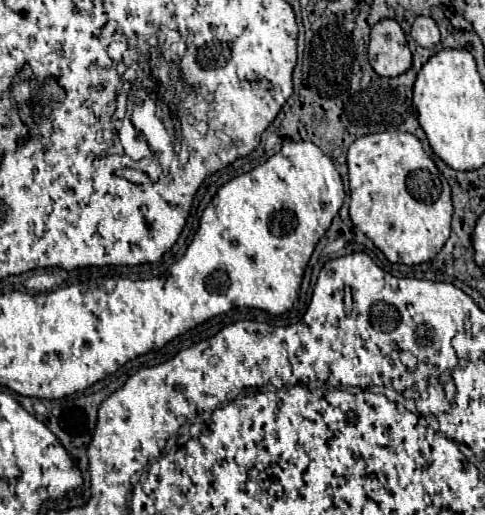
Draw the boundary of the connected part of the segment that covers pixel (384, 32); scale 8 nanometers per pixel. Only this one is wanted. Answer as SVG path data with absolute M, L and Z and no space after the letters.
M381 20L371 30L369 62L379 76L395 78L405 74L411 64L411 50L405 40L405 32L395 20Z

